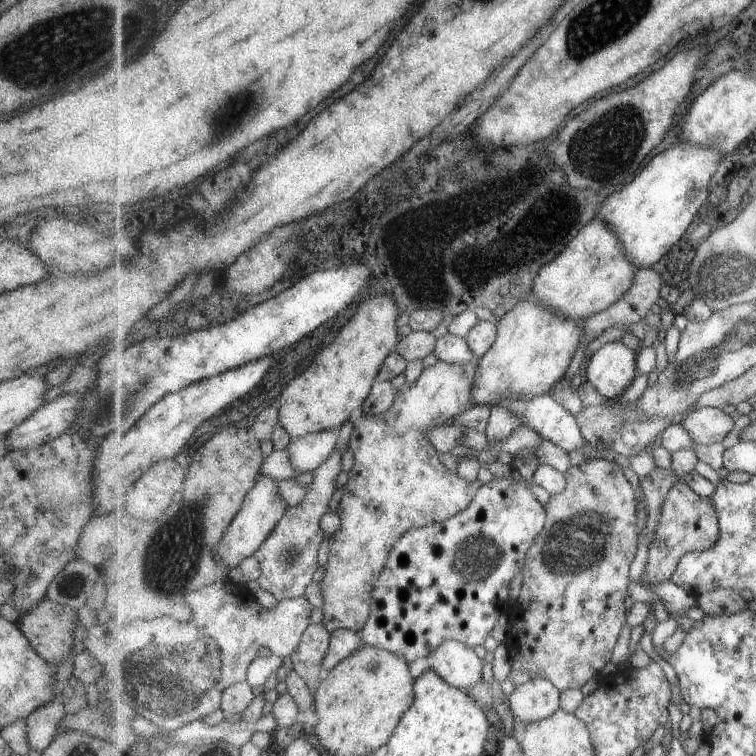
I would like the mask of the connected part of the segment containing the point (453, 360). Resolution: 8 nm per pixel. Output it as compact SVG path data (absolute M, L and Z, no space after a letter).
M446 333L438 339L433 353L437 360L449 364L475 363L477 366L480 365L481 358L471 350L468 339L450 333Z

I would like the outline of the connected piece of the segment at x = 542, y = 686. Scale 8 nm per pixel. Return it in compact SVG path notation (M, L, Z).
M540 678L519 685L510 696L513 714L523 724L548 719L561 706L561 690L553 681Z

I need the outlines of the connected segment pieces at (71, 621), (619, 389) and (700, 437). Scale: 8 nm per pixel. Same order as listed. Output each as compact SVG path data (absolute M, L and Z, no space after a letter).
M39 599L36 605L33 605L22 617L17 621L19 630L28 640L31 648L45 661L55 666L58 662L66 660L73 640L73 629L76 627L76 620L81 613L71 610L69 607L61 606L56 602Z
M607 343L590 358L586 378L608 400L617 400L639 376L637 351L622 344Z
M701 407L689 413L681 423L699 445L711 446L725 440L733 432L735 418L725 414L721 407Z

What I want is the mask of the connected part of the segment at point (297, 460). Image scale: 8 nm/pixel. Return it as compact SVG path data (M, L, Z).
M327 429L292 439L288 445L292 465L301 473L317 470L338 448L340 429Z

